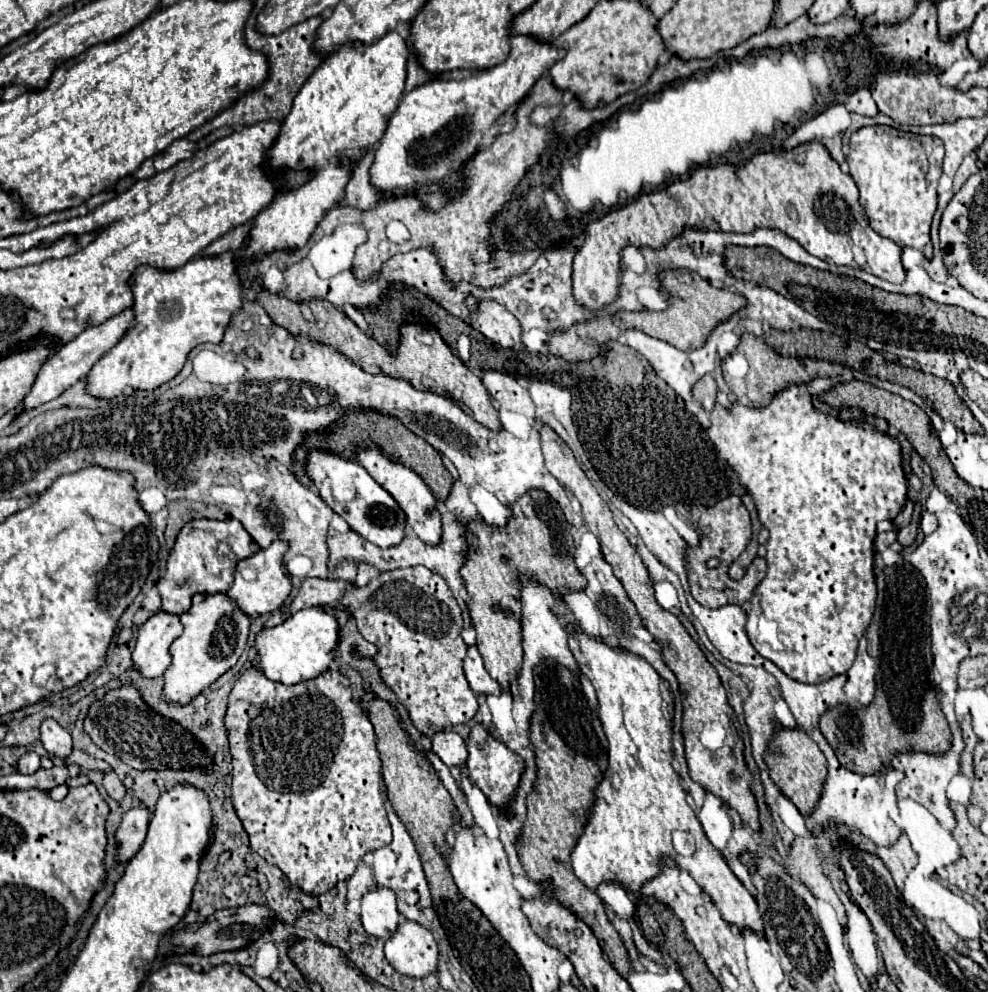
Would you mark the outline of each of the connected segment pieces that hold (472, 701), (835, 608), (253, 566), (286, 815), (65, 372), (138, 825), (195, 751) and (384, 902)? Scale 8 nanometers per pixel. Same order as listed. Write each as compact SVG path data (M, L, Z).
M412 566L404 570L388 570L376 576L368 586L358 588L344 580L320 580L320 578L306 578L302 582L302 588L298 596L286 607L289 614L296 610L310 608L310 606L332 606L338 610L350 610L350 614L358 622L360 634L376 644L378 654L374 656L374 662L378 666L382 682L398 696L400 704L406 706L410 722L414 728L418 728L422 734L432 736L438 734L450 726L464 724L474 718L478 712L476 694L468 686L468 680L464 676L464 656L466 656L466 644L462 640L462 610L452 596L452 590L448 590L448 584L444 578L434 574L432 570L424 566Z
M790 386L786 390L782 390L780 394L774 396L774 400L764 408L764 410L754 410L754 408L746 408L738 402L732 404L730 410L724 410L720 404L714 406L714 410L710 412L710 430L708 436L714 442L718 454L734 468L734 472L740 476L742 486L746 486L748 494L754 498L756 502L756 510L760 514L762 524L770 530L770 538L766 542L766 562L768 562L768 572L764 576L764 580L756 586L754 596L752 596L752 610L748 612L748 624L746 624L746 632L748 638L752 642L752 646L756 648L756 652L768 660L772 660L786 676L798 680L798 682L806 682L806 684L818 684L824 680L830 680L832 676L842 674L844 670L848 670L848 666L852 666L854 658L856 658L856 648L858 648L858 640L862 638L864 630L868 628L868 622L874 614L874 604L876 604L876 582L874 582L874 572L872 572L872 560L874 560L874 536L876 536L876 524L880 520L894 520L898 516L898 512L902 510L904 502L906 502L906 476L902 472L902 458L900 458L900 446L896 442L896 438L878 432L876 428L864 424L864 422L842 422L834 416L822 414L818 410L814 410L810 398L806 396L806 392L800 386Z
M276 540L268 548L262 548L256 554L252 554L252 556L248 556L248 558L238 562L236 572L234 572L234 586L226 594L230 598L234 598L238 602L238 606L248 616L274 612L288 598L288 594L292 590L292 582L290 582L290 576L286 574L286 568L284 568L284 554L286 554L286 550L288 550L288 542Z
M248 668L234 684L230 696L228 696L228 712L226 712L226 730L228 730L228 742L230 742L230 752L232 752L232 804L234 810L244 826L244 830L248 832L250 838L250 846L252 850L256 850L266 862L278 866L282 870L282 874L294 884L298 886L302 892L306 894L326 894L336 882L340 880L348 880L362 856L366 852L374 852L382 846L386 846L392 840L392 830L390 830L390 822L386 818L386 810L384 810L384 800L380 794L380 782L382 782L382 762L380 762L380 754L376 750L376 732L374 726L370 724L370 720L366 718L366 714L362 712L362 708L358 704L352 702L352 690L350 690L350 680L338 672L338 668L328 668L324 674L320 674L314 680L306 680L300 684L292 684L286 686L282 682L272 682L268 678L264 678L262 670L258 668Z
M132 308L122 310L120 314L108 318L108 322L102 322L98 326L90 326L88 330L84 330L82 334L78 334L74 340L70 340L68 344L64 344L38 372L38 378L30 390L30 394L22 400L22 410L30 410L36 408L56 396L60 396L66 388L70 388L76 380L84 378L88 374L88 370L108 352L112 350L112 346L116 346L116 342L120 342L120 338L124 338L124 330L128 330L128 326L132 326L132 318L136 318L132 314Z
M136 802L122 818L122 824L116 832L116 840L118 840L118 860L120 862L128 862L142 846L144 838L146 838L146 830L148 830L148 822L150 822L150 812L148 806L142 802Z
M120 686L108 690L100 700L94 700L84 718L84 730L106 754L118 756L124 764L136 770L194 770L202 768L206 774L214 770L214 754L204 750L188 730L176 722L164 722L164 716L152 710L134 686Z
M376 888L362 898L362 926L376 938L390 938L396 932L400 912L396 908L396 896L388 888Z

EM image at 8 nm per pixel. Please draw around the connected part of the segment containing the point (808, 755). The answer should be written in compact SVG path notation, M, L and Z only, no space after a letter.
M780 728L768 746L766 752L766 764L770 770L772 780L780 786L782 794L800 810L800 814L808 816L814 812L818 800L820 800L820 790L824 786L824 778L828 778L828 764L818 748L818 744L804 732L804 730L788 730Z

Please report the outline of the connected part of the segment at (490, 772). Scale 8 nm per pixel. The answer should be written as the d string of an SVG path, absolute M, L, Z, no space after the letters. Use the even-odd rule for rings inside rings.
M482 724L472 726L470 736L466 740L466 748L468 748L468 758L466 758L464 766L468 770L470 782L474 782L484 792L484 796L488 798L488 802L492 806L502 810L504 806L508 806L516 798L520 776L526 770L524 760L516 752L506 748L498 738L494 738L494 734Z

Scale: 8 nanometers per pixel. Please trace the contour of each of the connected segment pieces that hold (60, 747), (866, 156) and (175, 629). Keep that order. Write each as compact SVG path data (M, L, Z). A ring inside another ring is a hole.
M46 718L40 726L40 740L50 756L66 758L72 750L72 738L70 734L52 718Z
M890 126L856 130L850 136L850 152L846 156L872 230L894 240L898 246L920 250L928 260L932 258L930 224L938 206L936 186L942 174L942 158L944 146L938 138L918 136Z
M168 612L152 614L138 630L138 642L132 654L134 666L146 678L162 676L170 666L170 644L182 634L180 616Z

